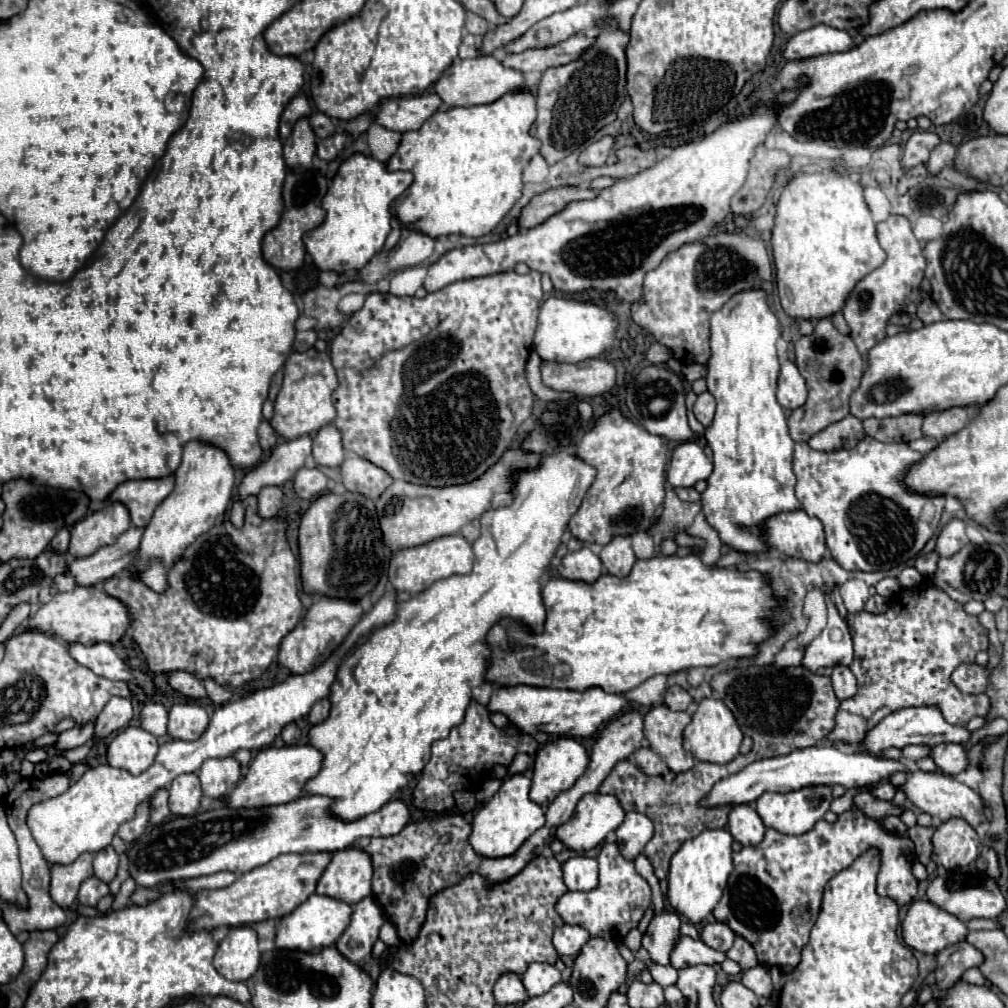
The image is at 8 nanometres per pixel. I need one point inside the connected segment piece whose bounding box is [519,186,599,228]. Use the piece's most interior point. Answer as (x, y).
(543, 206)

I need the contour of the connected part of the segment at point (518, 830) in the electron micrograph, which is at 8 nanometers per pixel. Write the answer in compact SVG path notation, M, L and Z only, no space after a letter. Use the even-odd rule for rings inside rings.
M525 774L507 776L491 802L475 814L469 842L477 854L483 854L487 858L511 856L537 828L545 824L545 810L529 798L529 788L531 780Z

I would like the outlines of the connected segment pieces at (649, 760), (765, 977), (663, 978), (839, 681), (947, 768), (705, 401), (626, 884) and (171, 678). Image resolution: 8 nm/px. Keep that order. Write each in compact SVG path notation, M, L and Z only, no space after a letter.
M639 748L635 754L633 754L633 760L635 764L649 776L657 776L657 774L663 774L667 772L667 766L665 762L651 750L651 748Z
M755 966L755 968L749 968L743 972L743 980L741 980L749 990L753 990L759 998L767 998L773 990L773 984L771 984L771 976L769 976L769 970L763 968L763 966Z
M639 948L637 958L645 962L647 970L651 972L653 980L655 980L659 986L663 986L663 988L665 988L665 986L671 986L671 984L675 984L675 982L677 982L677 970L671 970L671 966L661 966L661 964L653 962L653 960L649 958L649 954L647 954L647 950L645 950L645 948Z
M835 666L833 674L831 674L831 680L833 680L833 690L835 690L835 696L839 700L843 698L851 698L857 690L857 682L855 682L855 676L851 674L851 670L847 666Z
M953 742L933 746L933 760L939 766L939 770L949 776L957 776L969 766L967 750L963 748L963 744L953 744Z
M709 392L699 394L697 402L693 406L693 414L707 428L713 422L713 416L715 416L715 398Z
M605 844L599 862L599 886L591 892L565 892L557 900L557 914L565 924L577 924L589 930L595 938L607 940L623 940L629 930L637 928L645 910L651 906L651 888L645 878L641 878L631 860L625 860L617 848L617 844Z
M175 670L175 672L169 672L167 674L167 684L177 690L179 694L183 696L189 696L189 698L205 698L205 688L203 684L189 672L183 672L183 670Z

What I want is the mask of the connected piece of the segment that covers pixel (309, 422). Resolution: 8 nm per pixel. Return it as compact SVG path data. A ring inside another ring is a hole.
M309 348L303 354L291 352L283 368L283 386L275 398L275 414L271 418L271 426L285 440L293 440L303 434L315 434L319 428L335 420L335 406L331 402L335 388L337 374L327 352L317 352L315 348Z

